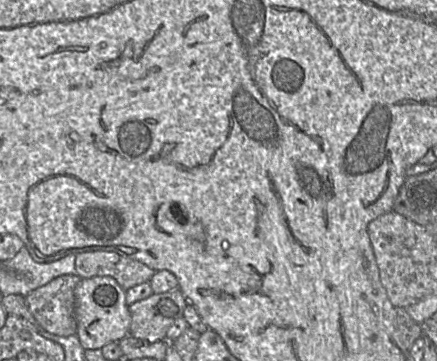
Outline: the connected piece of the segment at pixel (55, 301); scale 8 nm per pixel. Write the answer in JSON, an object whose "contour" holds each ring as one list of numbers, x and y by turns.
{"contour":[[77,274,62,275,25,297,30,312,47,332,62,337,76,334,75,288,80,280]]}

